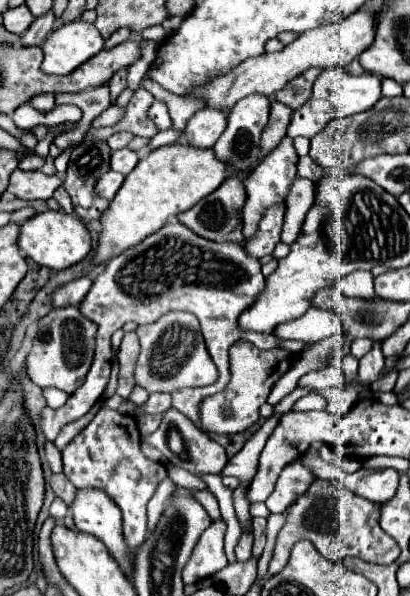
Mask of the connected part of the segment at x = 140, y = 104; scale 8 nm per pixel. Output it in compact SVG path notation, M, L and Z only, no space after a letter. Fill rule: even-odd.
M138 88L134 92L134 96L130 98L128 106L126 106L126 112L124 112L124 118L114 124L114 126L108 126L108 128L90 128L88 130L88 136L92 136L94 140L108 140L112 134L116 132L130 132L134 136L144 136L144 138L152 138L158 134L158 128L156 124L152 124L152 120L148 118L148 108L150 104L154 102L152 94L146 92L144 88Z

